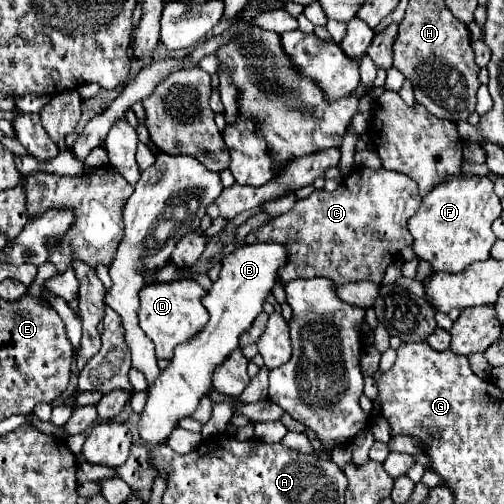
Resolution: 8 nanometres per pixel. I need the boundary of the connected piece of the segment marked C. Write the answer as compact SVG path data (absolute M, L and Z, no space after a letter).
M356 167L340 185L336 191L326 193L324 189L314 191L306 199L300 199L292 211L278 215L272 225L266 225L264 229L258 229L256 233L248 235L248 243L280 243L286 247L286 263L280 267L278 275L284 283L292 279L310 279L310 277L328 277L336 285L348 283L348 281L374 281L380 283L386 275L386 267L396 259L400 249L414 243L414 237L408 231L408 217L416 213L420 207L420 193L416 187L416 181L412 177L388 171L388 169L368 169L368 167Z

